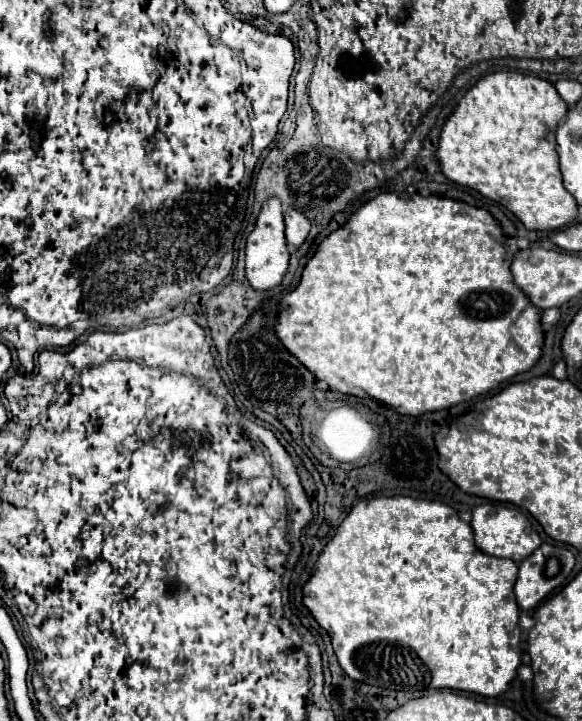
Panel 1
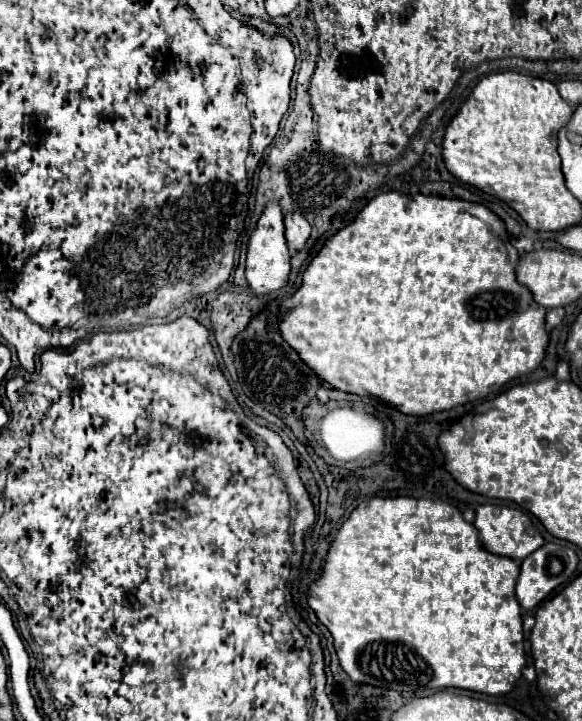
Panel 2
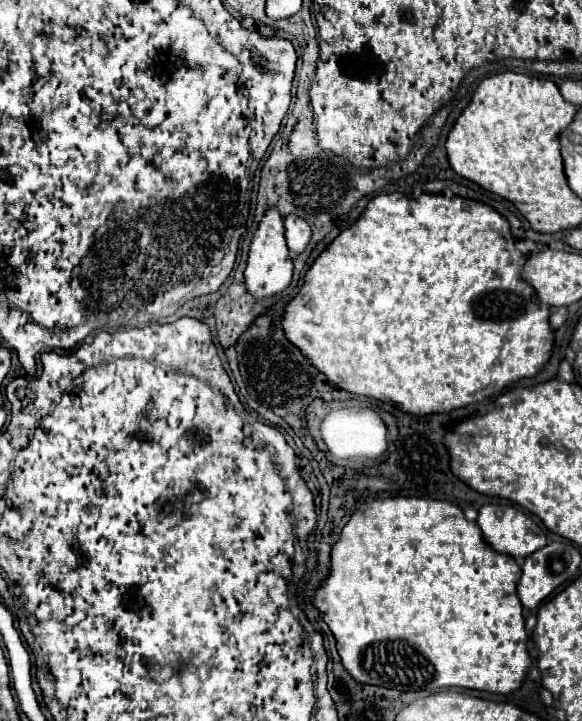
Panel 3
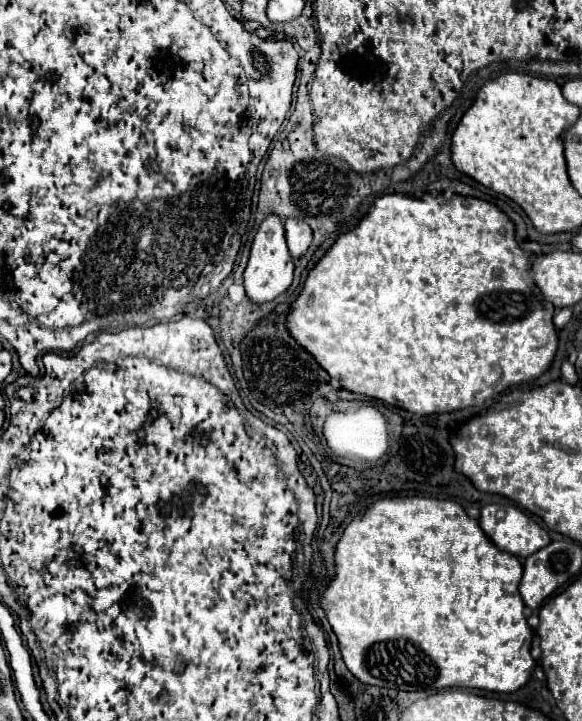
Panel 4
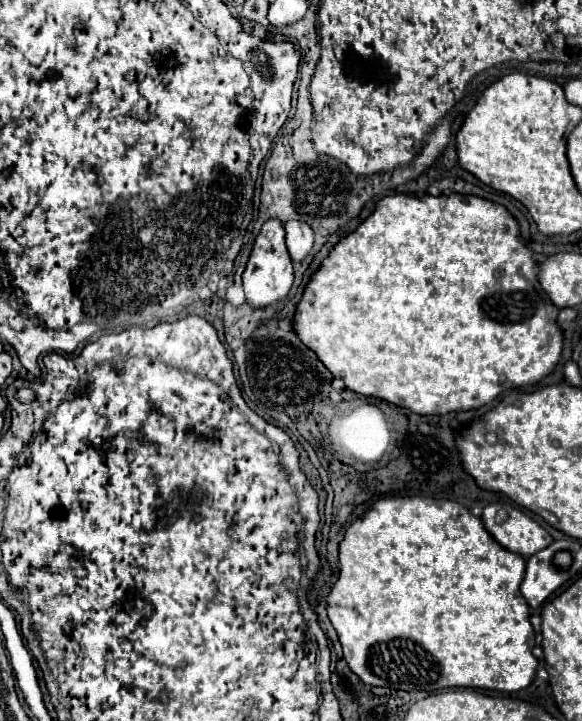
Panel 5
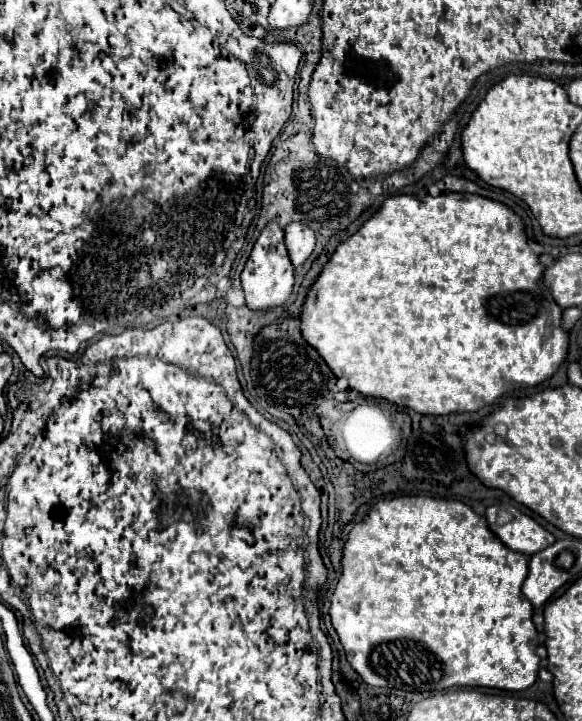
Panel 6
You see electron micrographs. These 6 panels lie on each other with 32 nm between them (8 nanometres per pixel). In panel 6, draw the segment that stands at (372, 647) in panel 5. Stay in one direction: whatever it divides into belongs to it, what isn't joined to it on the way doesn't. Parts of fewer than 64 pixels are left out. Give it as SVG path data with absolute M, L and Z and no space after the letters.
M398 496L397 498L390 498L390 500L380 500L378 504L372 506L372 510L369 510L365 518L356 523L356 526L350 530L348 534L348 540L344 544L344 554L342 554L342 576L336 584L336 590L332 594L332 606L330 606L330 618L332 618L332 624L340 636L340 642L344 646L344 652L346 652L346 658L348 662L352 664L352 668L364 678L366 684L370 686L378 686L378 688L402 688L402 690L416 690L416 692L438 692L438 690L446 690L446 688L500 688L500 690L526 690L530 688L536 680L538 680L538 670L540 670L540 656L536 654L536 648L538 648L538 630L534 626L534 620L532 620L532 604L528 602L528 598L524 598L522 594L522 584L528 576L528 556L520 556L518 552L512 552L510 548L504 548L504 544L500 544L500 540L496 540L496 536L492 536L490 528L488 528L488 522L484 520L484 516L476 514L470 506L466 506L464 502L458 502L458 500L444 500L444 498L430 498L430 496Z

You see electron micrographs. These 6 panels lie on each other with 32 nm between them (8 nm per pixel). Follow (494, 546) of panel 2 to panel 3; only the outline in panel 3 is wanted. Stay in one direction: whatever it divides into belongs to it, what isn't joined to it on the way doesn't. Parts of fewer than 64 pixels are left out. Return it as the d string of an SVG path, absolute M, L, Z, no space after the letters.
M486 504L478 510L478 520L476 524L480 526L484 540L502 554L510 554L516 560L524 560L526 556L530 556L532 552L544 548L548 544L546 532L534 522L530 520L522 510L514 508L514 506L498 506L498 504Z

